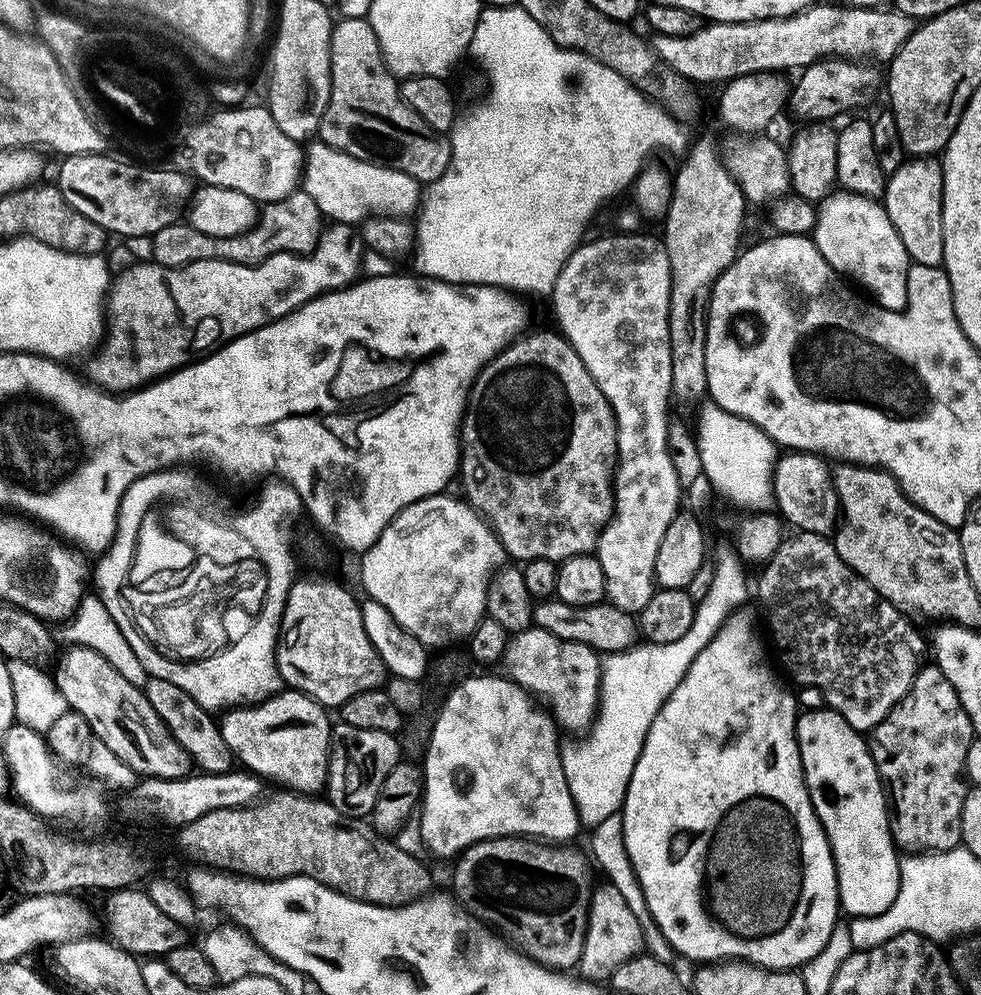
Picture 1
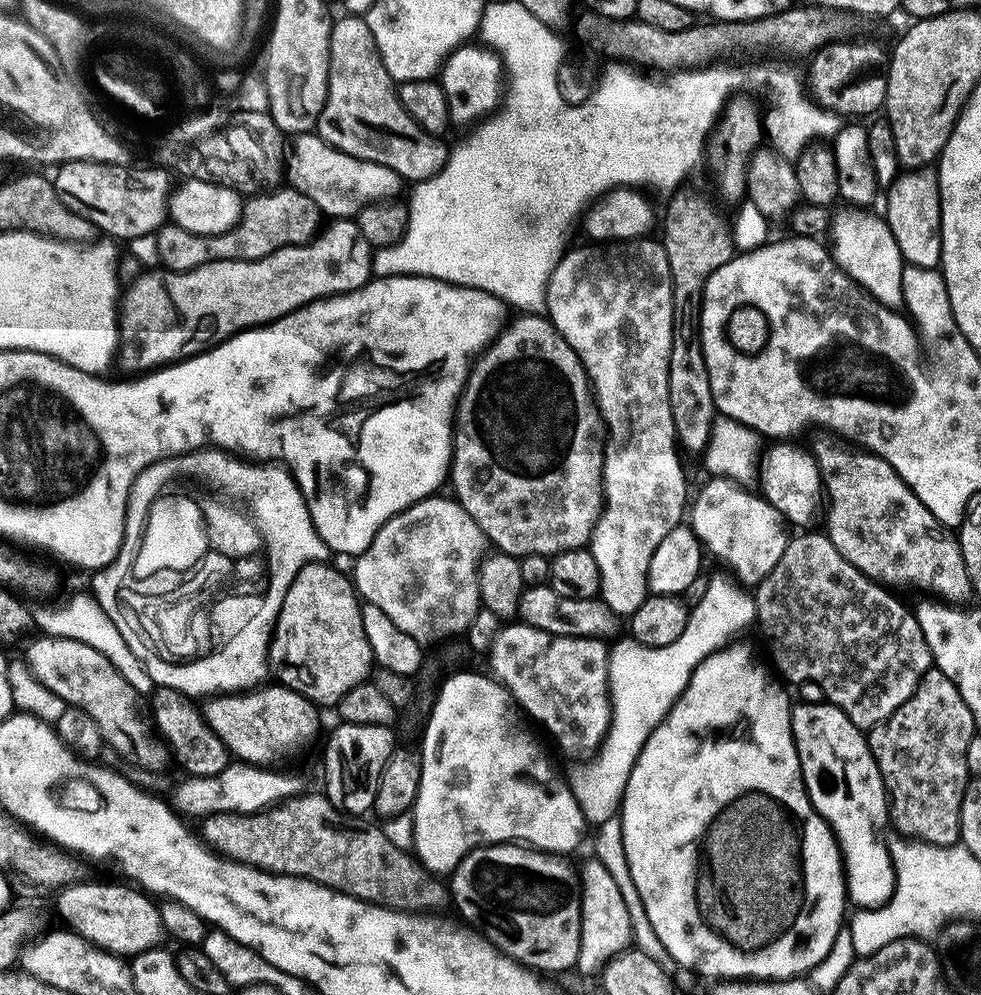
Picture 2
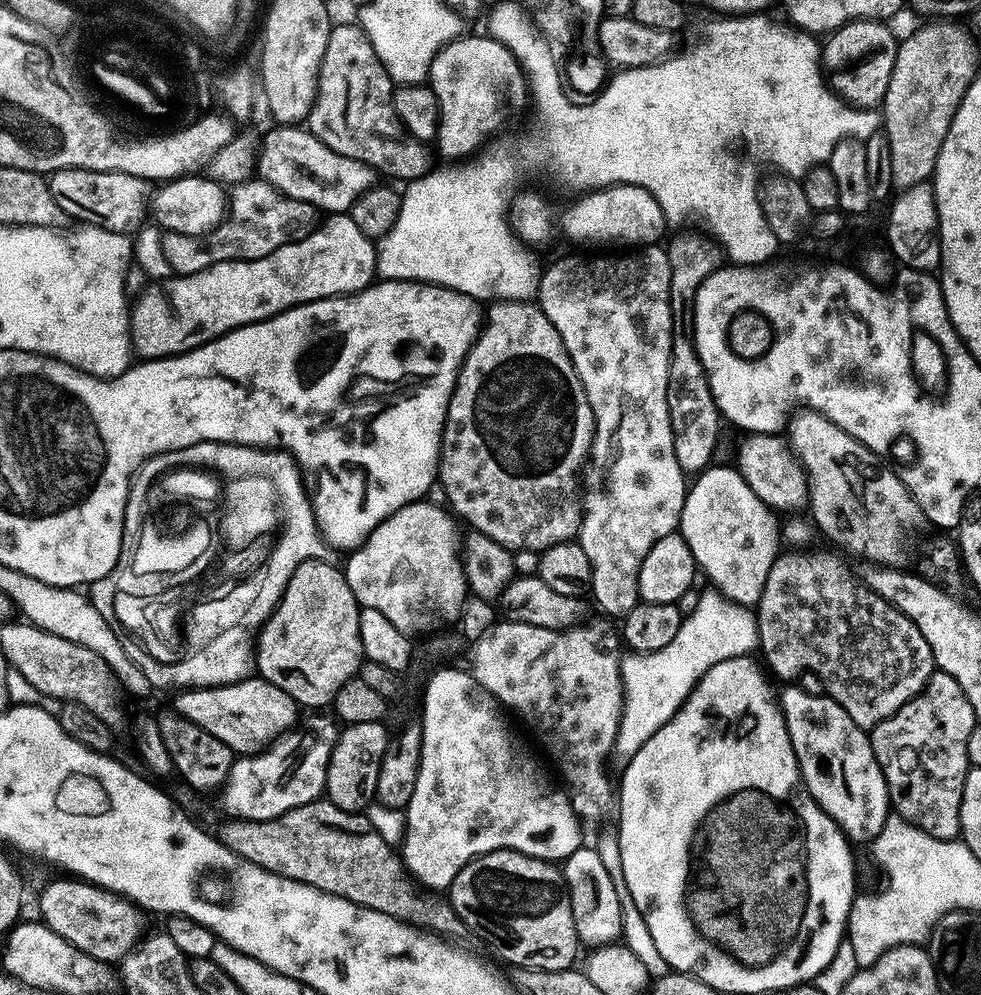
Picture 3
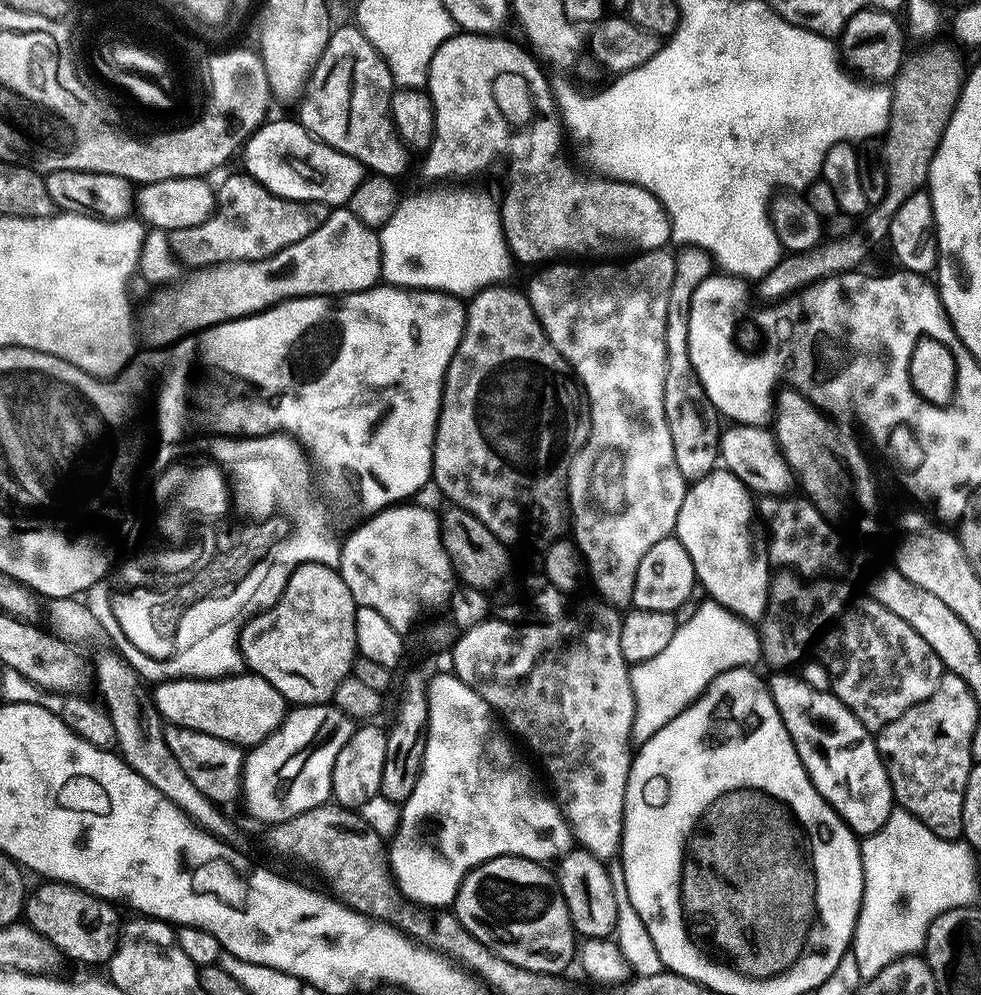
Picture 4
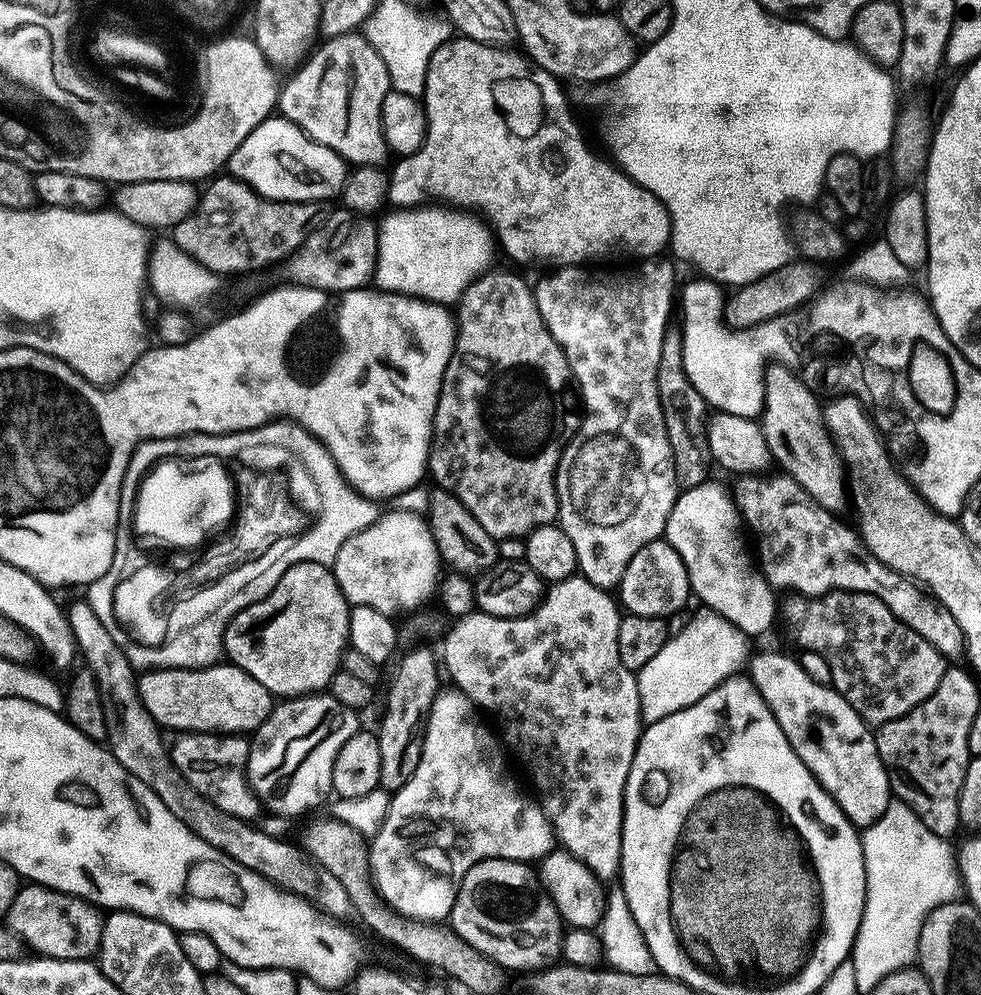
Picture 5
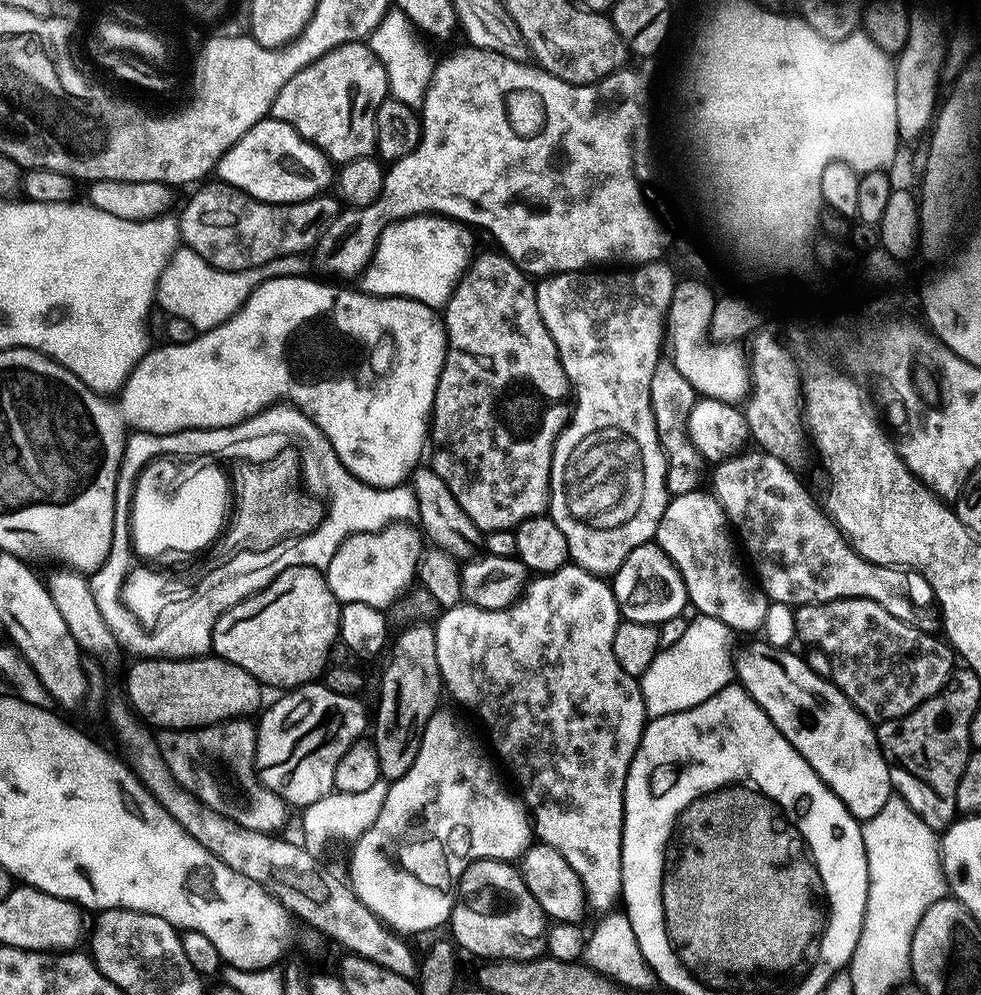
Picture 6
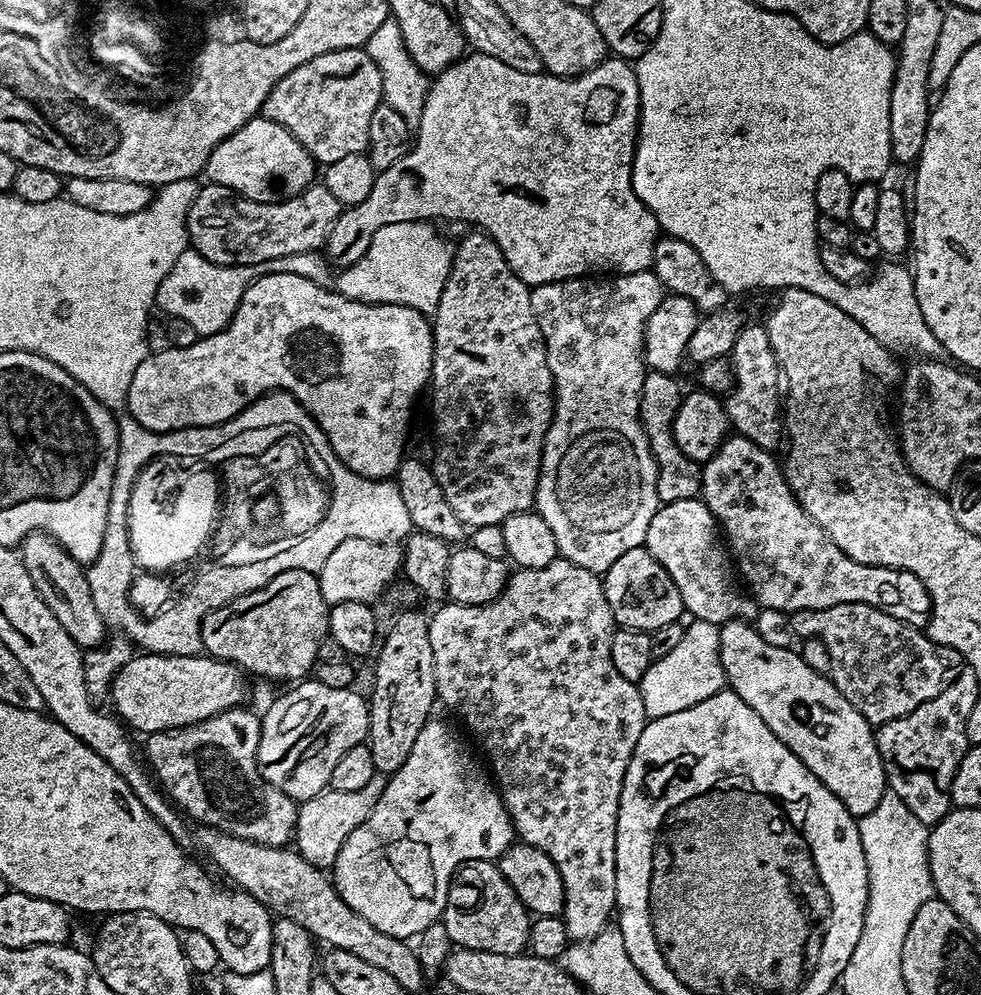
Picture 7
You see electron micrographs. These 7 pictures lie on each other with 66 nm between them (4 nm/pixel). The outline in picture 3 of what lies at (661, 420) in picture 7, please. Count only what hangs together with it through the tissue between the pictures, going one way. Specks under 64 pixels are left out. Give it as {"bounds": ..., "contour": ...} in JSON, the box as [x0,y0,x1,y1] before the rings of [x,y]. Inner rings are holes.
{"bounds":[666,232,722,474],"contour":[[[696,232],[676,236],[666,244],[670,262],[670,314],[672,315],[672,349],[666,386],[666,406],[674,438],[674,454],[685,474],[699,474],[713,463],[712,454],[722,425],[720,408],[714,402],[702,358],[696,349],[696,299],[698,290],[722,267],[722,248],[715,239],[707,240]]]}

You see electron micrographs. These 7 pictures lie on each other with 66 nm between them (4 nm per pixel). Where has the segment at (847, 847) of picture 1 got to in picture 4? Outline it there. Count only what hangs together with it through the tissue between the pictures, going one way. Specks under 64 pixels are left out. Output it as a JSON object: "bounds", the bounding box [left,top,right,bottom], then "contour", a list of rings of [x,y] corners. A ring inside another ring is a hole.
{"bounds":[770,674,894,837],"contour":[[[776,674],[770,680],[772,697],[780,711],[782,722],[798,750],[798,758],[808,772],[812,785],[818,794],[832,809],[839,814],[840,819],[856,833],[857,837],[871,836],[886,822],[886,818],[894,811],[892,787],[888,781],[888,771],[880,760],[880,752],[876,749],[873,733],[854,718],[854,714],[831,691],[814,690],[802,678],[796,680],[792,674]]]}

